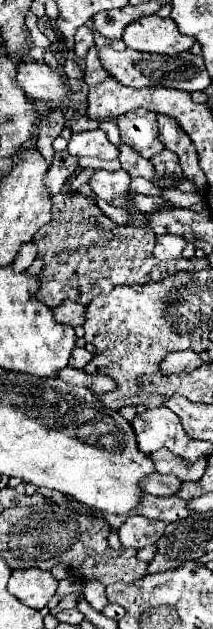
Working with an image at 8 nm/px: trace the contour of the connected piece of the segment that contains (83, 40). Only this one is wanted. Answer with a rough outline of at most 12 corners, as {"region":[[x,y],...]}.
{"region":[[84,25],[74,35],[74,53],[84,59],[94,45],[92,31]]}

